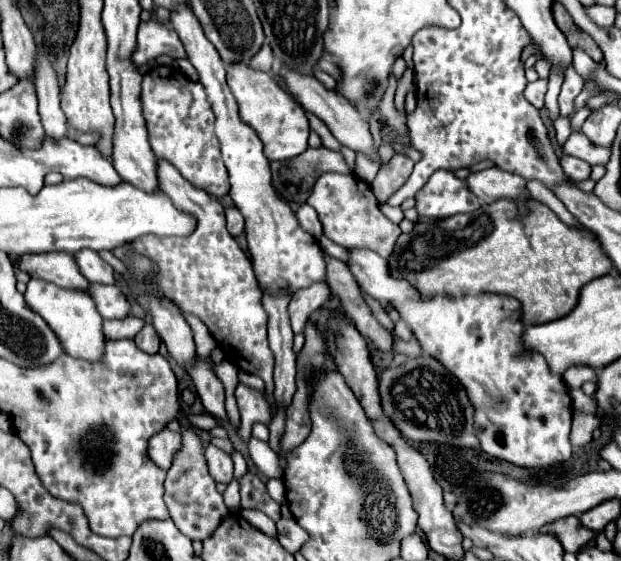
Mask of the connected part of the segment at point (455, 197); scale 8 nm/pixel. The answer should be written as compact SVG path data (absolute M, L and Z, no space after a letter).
M436 171L428 183L418 191L416 195L416 209L418 209L418 215L420 217L434 217L434 219L440 219L440 217L450 217L450 215L456 215L456 213L470 213L470 211L476 211L480 207L478 199L468 191L466 183L462 179L456 179L452 175L452 171Z

